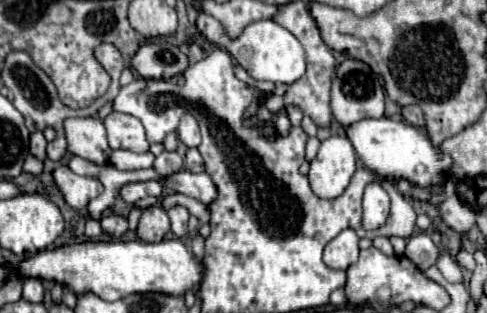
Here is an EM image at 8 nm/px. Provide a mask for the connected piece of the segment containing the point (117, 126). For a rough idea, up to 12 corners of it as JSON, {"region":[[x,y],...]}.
{"region":[[110,112],[104,126],[112,150],[148,150],[142,122]]}

